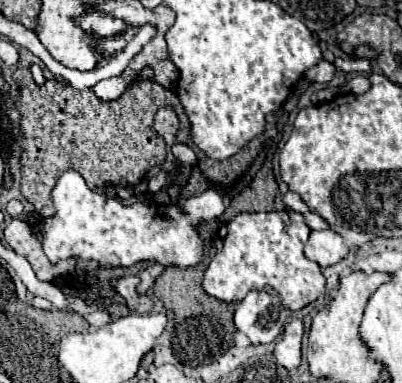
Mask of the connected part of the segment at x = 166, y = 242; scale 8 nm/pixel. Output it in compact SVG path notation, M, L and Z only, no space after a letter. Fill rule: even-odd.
M65 170L55 188L51 190L55 214L43 218L33 226L33 234L41 236L43 252L51 264L67 258L95 260L99 266L133 266L137 262L157 262L161 266L189 268L197 266L203 256L203 240L199 238L199 226L215 220L225 212L225 204L215 190L183 198L175 204L155 206L135 202L125 206L115 194L99 194L87 186L83 176L75 170Z

